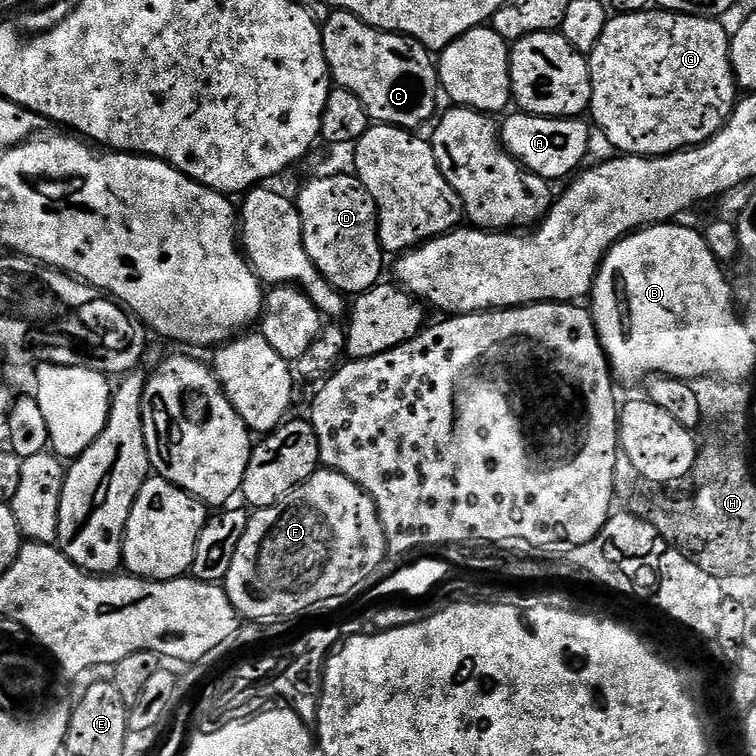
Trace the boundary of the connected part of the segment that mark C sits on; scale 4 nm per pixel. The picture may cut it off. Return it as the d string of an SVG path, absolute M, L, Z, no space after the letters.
M339 10L333 11L322 24L322 42L331 79L360 99L373 121L391 124L394 128L420 130L428 119L431 121L437 115L436 107L442 101L440 74L433 53L423 44L399 32L384 32L381 28L362 22L352 12Z

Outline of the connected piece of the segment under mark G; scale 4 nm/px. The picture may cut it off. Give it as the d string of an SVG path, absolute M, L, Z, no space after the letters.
M649 10L638 14L616 14L609 19L606 30L602 30L602 38L598 38L598 46L587 57L590 78L592 79L592 103L590 120L597 129L604 131L604 136L616 147L617 153L626 156L668 156L671 152L681 152L684 148L694 148L704 144L712 136L718 134L728 124L738 103L738 85L736 74L732 71L732 46L729 29L724 29L719 19L707 16L683 16L677 12Z

